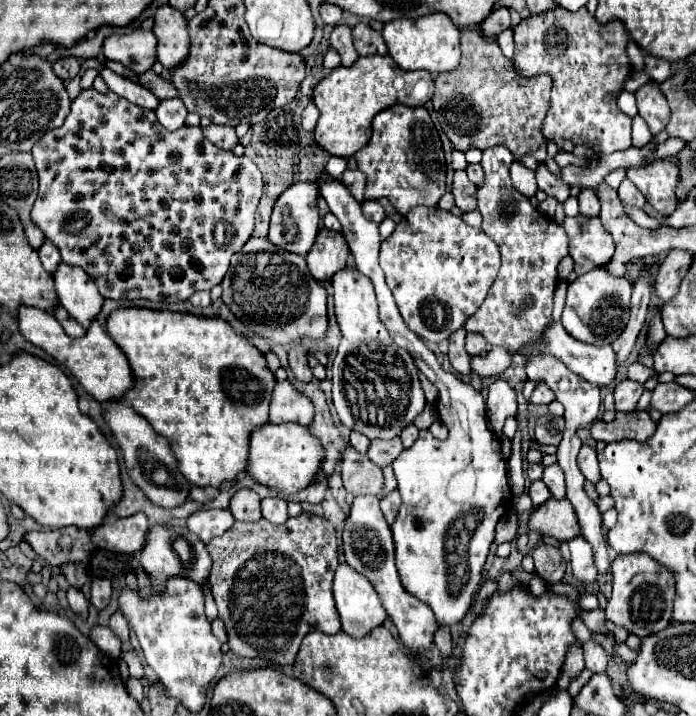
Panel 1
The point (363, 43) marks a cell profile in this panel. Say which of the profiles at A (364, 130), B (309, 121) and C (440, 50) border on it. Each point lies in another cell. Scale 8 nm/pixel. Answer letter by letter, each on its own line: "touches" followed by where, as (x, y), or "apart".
A: touches (373, 54)
B: apart
C: touches (384, 43)

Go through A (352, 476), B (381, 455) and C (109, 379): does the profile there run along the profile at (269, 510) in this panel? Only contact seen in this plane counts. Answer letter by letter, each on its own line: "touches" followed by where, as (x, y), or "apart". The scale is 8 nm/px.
A: apart
B: apart
C: apart

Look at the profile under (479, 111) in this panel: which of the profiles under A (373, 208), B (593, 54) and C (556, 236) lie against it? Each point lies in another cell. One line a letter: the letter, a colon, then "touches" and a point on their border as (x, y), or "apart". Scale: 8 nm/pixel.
A: apart
B: touches (549, 93)
C: touches (502, 145)

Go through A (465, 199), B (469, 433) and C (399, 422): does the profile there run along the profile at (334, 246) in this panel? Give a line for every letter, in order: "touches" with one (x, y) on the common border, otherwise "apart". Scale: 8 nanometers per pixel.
A: apart
B: touches (346, 241)
C: touches (338, 272)

